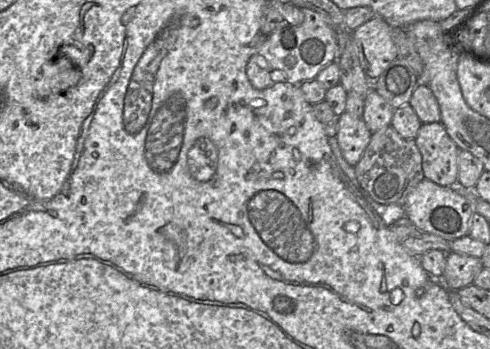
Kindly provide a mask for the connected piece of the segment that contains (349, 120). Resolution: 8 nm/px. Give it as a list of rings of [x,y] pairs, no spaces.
[[[346,111],[339,116],[336,138],[343,157],[351,166],[361,159],[372,134],[362,118]]]

